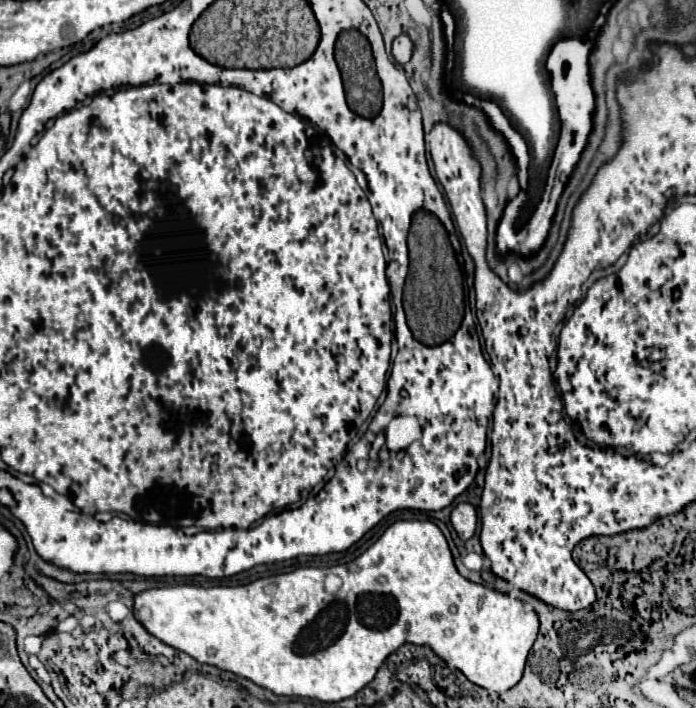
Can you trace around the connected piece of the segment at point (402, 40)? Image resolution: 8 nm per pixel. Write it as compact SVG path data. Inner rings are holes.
M400 35L392 41L392 55L394 55L396 63L408 63L412 49L414 49L414 45L412 45L408 35Z

